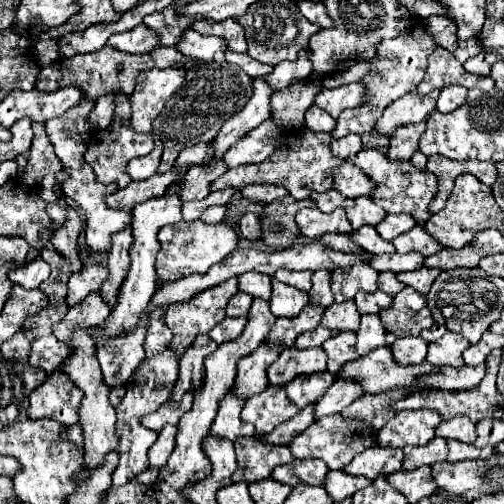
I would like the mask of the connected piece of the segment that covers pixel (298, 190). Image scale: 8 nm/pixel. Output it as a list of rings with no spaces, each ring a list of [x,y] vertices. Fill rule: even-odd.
[[[301,128],[293,134],[293,150],[275,150],[265,162],[261,164],[245,164],[245,166],[237,166],[227,170],[227,174],[223,174],[221,178],[217,178],[211,186],[211,190],[223,190],[223,188],[243,188],[247,184],[277,184],[277,186],[285,186],[287,192],[295,198],[295,200],[303,200],[309,198],[313,192],[325,192],[331,190],[331,170],[335,166],[341,166],[343,160],[331,154],[329,148],[331,142],[331,134],[329,132],[315,132],[309,128]]]

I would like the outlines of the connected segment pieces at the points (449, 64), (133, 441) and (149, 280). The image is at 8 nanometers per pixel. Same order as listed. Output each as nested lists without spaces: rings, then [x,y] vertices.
[[[437,46],[433,54],[429,56],[429,68],[425,72],[423,82],[417,86],[417,92],[427,94],[431,90],[441,90],[451,84],[459,84],[469,90],[475,86],[479,86],[481,90],[495,88],[495,80],[491,76],[477,76],[477,74],[467,72],[463,64],[451,52]]]
[[[167,348],[163,354],[157,354],[155,358],[143,360],[139,364],[139,370],[135,370],[135,374],[129,378],[129,382],[125,384],[127,394],[121,400],[121,404],[115,408],[117,410],[117,434],[121,438],[119,442],[119,464],[113,472],[113,486],[123,486],[127,482],[131,482],[133,476],[141,474],[147,466],[147,450],[155,444],[159,432],[149,430],[141,424],[141,416],[155,412],[161,404],[165,404],[171,398],[171,390],[175,386],[175,380],[179,376],[179,354],[173,348]]]
[[[167,192],[161,198],[153,198],[147,200],[139,206],[135,206],[133,210],[133,226],[135,226],[135,242],[131,244],[129,256],[131,256],[131,268],[127,278],[123,280],[123,286],[117,292],[117,302],[115,308],[111,312],[111,316],[101,324],[105,338],[119,338],[125,336],[133,330],[137,330],[141,314],[147,310],[155,290],[157,290],[157,274],[155,274],[155,256],[159,252],[159,240],[157,240],[157,232],[167,226],[167,224],[175,224],[181,222],[181,198],[177,194]]]

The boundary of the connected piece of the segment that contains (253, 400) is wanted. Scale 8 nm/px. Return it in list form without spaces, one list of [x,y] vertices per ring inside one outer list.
[[[269,384],[261,394],[255,394],[247,400],[241,418],[243,422],[251,422],[257,434],[269,434],[275,426],[293,418],[299,408],[287,398],[281,386]]]

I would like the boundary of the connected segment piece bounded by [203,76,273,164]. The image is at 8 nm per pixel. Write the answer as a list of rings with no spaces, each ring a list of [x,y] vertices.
[[[265,76],[255,78],[253,80],[253,94],[247,100],[245,108],[241,112],[237,112],[235,116],[231,116],[223,124],[223,128],[219,130],[219,134],[213,142],[215,158],[211,158],[203,164],[219,160],[239,138],[243,138],[243,134],[247,134],[249,130],[259,126],[263,120],[267,120],[271,116],[271,96],[273,96],[273,88],[267,84]]]

